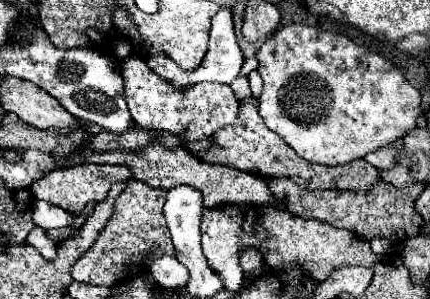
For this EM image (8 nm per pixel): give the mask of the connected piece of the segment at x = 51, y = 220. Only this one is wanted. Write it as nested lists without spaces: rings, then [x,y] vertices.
[[[34,200],[32,215],[36,215],[37,226],[43,227],[44,230],[65,228],[75,222],[75,216],[65,212],[44,200]]]

